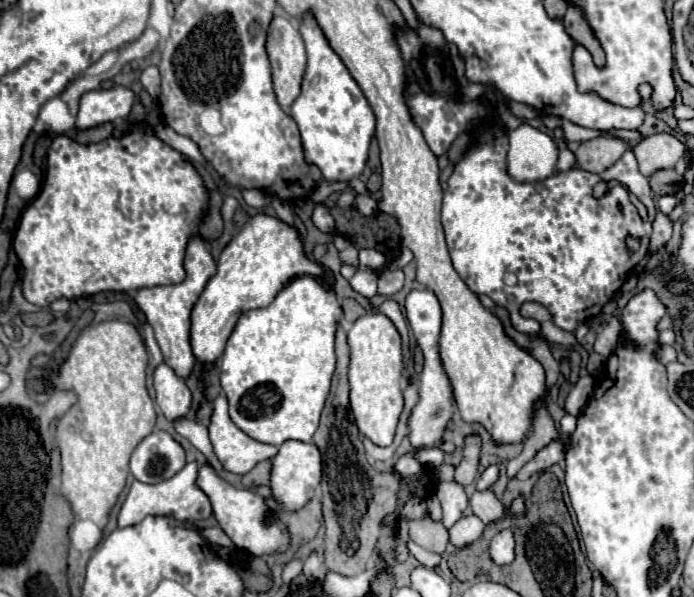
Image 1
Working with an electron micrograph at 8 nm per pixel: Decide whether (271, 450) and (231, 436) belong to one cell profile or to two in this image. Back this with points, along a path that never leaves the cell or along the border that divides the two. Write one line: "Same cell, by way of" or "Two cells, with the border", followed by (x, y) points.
Same cell, by way of (248, 452)

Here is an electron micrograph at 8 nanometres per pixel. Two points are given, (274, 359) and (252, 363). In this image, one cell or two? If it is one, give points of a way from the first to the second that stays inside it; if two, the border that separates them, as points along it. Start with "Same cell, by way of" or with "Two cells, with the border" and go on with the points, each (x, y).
Same cell, by way of (263, 355)

